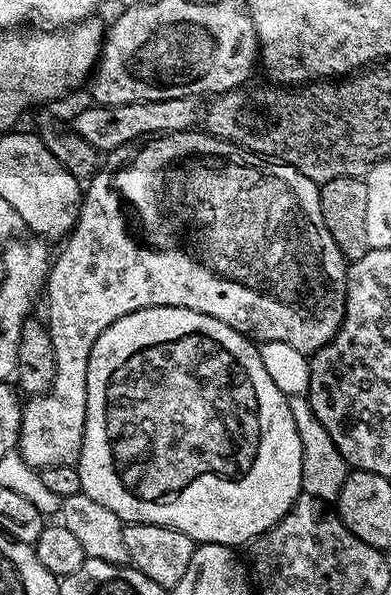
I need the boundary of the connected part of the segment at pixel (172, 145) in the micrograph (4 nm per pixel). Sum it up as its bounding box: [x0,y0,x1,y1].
[18,130,346,470]

